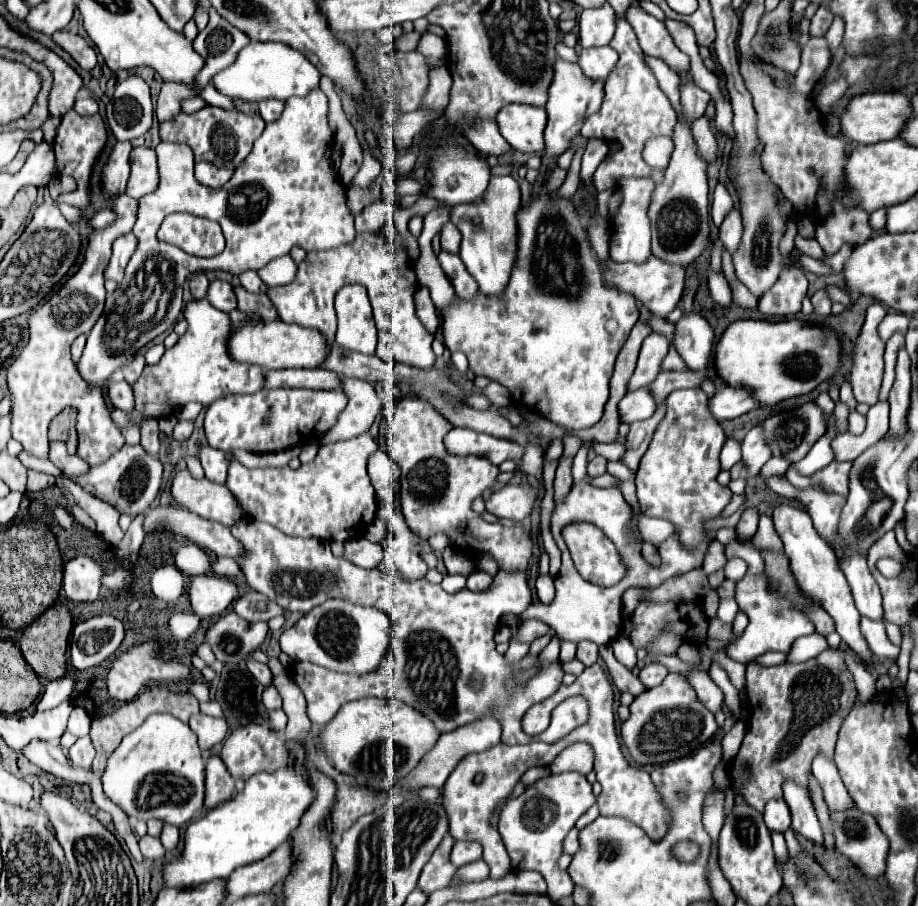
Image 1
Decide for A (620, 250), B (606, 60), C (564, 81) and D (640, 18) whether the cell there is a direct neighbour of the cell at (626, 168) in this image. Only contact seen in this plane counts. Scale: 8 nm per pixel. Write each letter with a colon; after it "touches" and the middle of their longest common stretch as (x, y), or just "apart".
A: touches (636, 178)
B: touches (615, 63)
C: touches (596, 110)
D: touches (636, 35)

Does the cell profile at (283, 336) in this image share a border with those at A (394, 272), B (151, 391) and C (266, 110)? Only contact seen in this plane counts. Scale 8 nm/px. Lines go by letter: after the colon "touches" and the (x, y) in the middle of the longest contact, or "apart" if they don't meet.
A: touches (308, 327)
B: touches (238, 360)
C: apart

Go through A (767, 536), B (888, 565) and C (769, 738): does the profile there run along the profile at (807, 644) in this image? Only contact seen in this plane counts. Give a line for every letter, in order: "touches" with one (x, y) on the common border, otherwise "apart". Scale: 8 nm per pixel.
A: touches (798, 638)
B: apart
C: touches (809, 659)

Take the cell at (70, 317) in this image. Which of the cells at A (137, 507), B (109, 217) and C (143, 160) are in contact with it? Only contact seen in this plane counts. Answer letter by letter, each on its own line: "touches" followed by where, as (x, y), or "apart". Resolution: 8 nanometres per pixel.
A: touches (108, 458)
B: touches (112, 224)
C: touches (130, 196)

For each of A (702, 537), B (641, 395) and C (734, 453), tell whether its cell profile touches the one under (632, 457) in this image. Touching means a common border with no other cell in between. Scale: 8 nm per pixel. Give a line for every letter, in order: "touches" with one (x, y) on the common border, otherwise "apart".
A: touches (652, 436)
B: touches (646, 418)
C: apart

